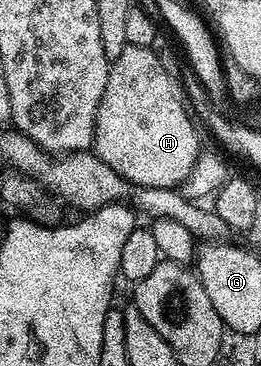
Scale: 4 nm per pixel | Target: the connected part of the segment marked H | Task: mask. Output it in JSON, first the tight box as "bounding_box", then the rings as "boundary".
{"bounding_box":[92,44,202,189],"boundary":[[[129,44],[108,69],[92,148],[110,170],[132,184],[179,189],[202,151],[195,122],[181,85],[168,73],[156,50]]]}

